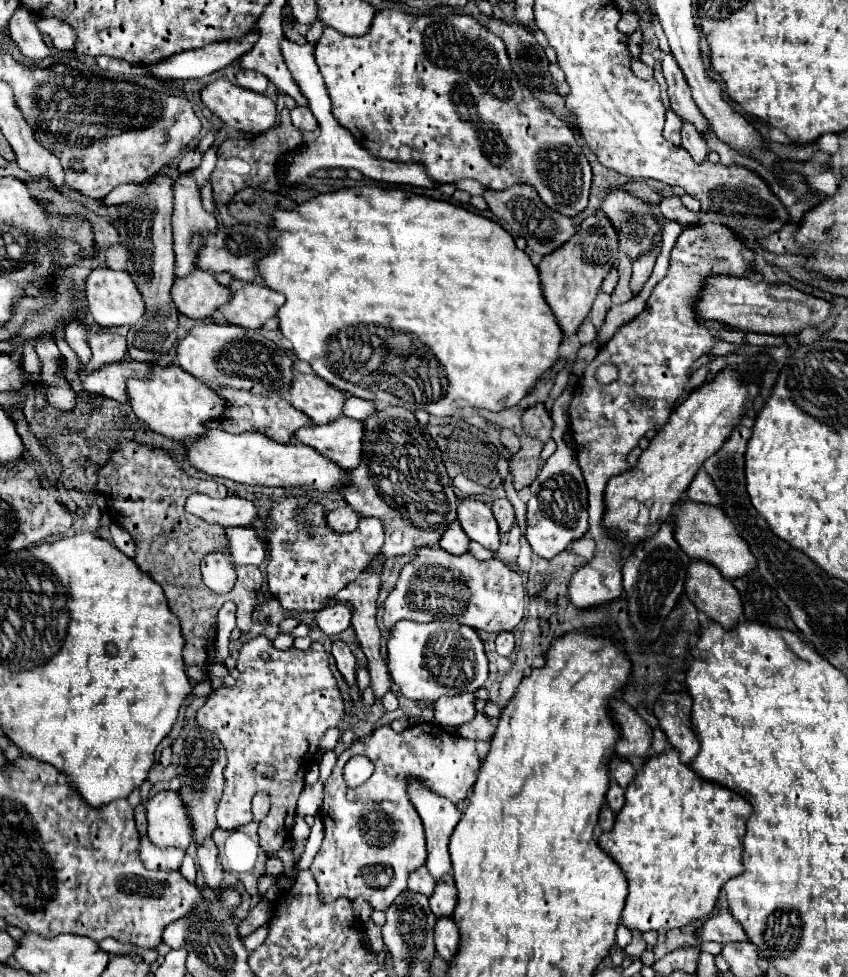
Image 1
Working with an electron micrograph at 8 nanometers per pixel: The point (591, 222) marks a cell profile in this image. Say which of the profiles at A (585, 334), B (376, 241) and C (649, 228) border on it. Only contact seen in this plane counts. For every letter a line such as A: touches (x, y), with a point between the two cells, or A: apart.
A: touches (581, 323)
B: touches (548, 303)
C: touches (614, 227)

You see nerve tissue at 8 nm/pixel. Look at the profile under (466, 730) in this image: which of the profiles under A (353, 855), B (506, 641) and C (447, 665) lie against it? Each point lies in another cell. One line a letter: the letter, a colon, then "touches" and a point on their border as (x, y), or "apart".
A: touches (466, 737)
B: apart
C: apart

